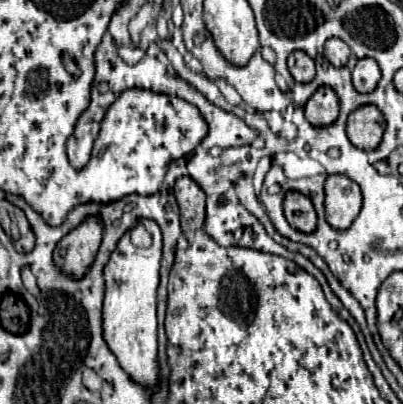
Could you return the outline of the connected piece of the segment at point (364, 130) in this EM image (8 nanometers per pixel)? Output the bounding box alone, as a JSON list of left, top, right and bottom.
[347,105,385,151]

